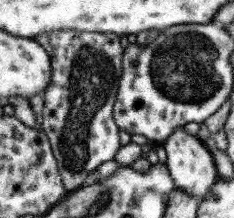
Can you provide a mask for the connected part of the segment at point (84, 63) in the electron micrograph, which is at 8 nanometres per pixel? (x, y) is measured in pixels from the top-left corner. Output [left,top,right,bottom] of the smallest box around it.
[33,30,123,193]

